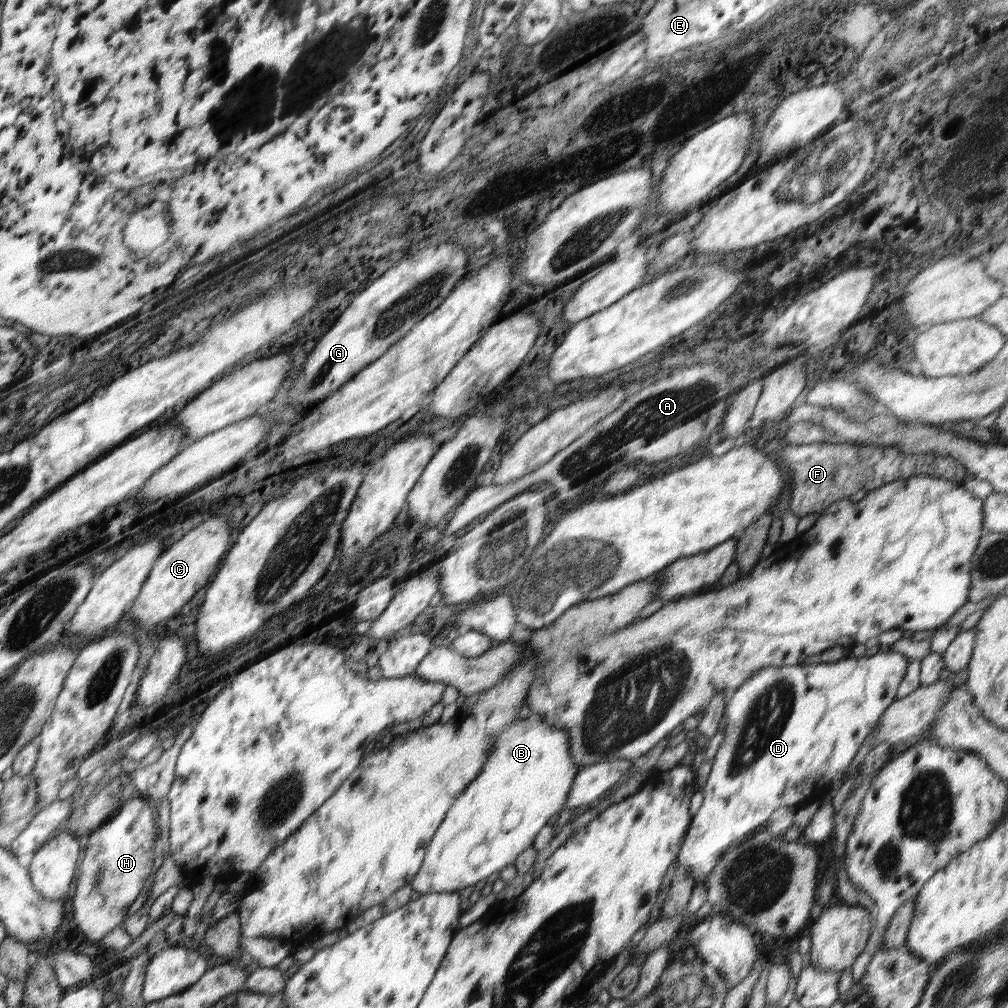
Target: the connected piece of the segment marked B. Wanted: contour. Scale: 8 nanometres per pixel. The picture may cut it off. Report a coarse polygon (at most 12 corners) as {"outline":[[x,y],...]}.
{"outline":[[502,729],[411,887],[515,864],[574,777],[567,730]]}

